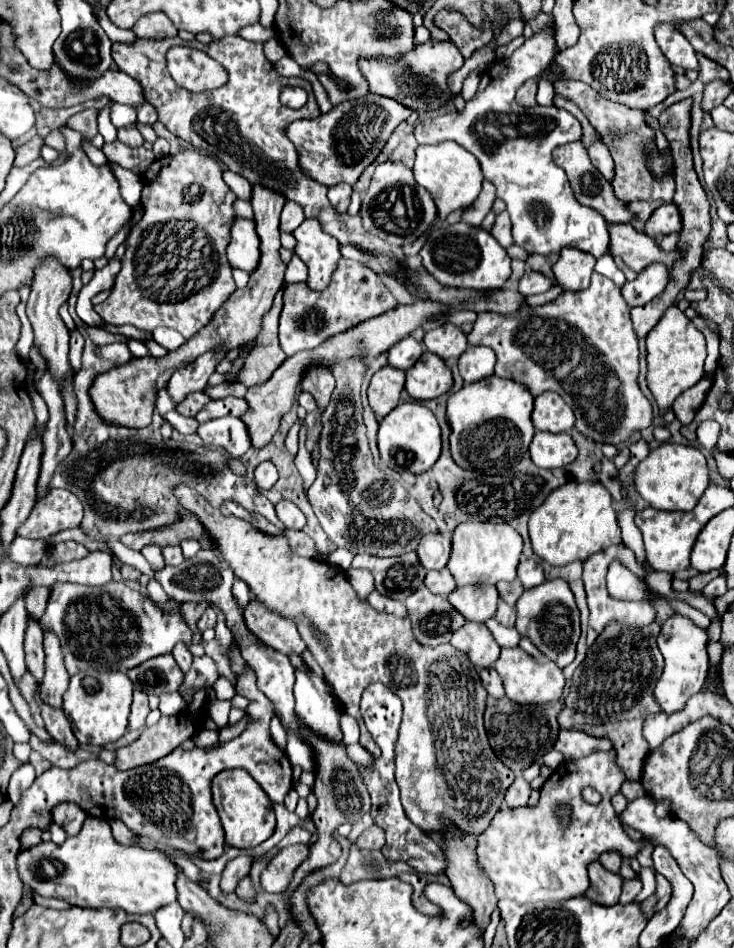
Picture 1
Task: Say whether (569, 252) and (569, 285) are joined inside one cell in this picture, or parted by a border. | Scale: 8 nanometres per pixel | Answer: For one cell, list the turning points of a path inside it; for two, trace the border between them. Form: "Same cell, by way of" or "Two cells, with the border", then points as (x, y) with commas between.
Same cell, by way of (568, 269)

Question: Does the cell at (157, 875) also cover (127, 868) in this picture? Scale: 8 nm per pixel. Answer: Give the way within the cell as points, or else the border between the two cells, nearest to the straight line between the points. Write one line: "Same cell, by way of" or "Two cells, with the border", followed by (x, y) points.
Same cell, by way of (142, 873)

